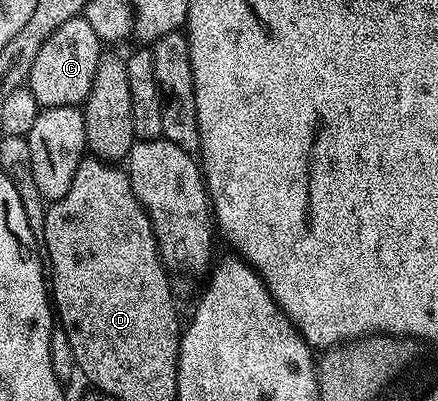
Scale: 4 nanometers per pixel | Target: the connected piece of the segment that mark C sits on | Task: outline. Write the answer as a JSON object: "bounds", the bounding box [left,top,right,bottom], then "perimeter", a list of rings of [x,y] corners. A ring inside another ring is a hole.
{"bounds":[26,17,102,108],"perimeter":[[[83,17],[66,21],[66,25],[58,28],[48,38],[46,45],[38,49],[38,57],[34,57],[26,85],[34,93],[41,108],[83,104],[90,93],[90,85],[94,83],[94,69],[98,69],[101,54],[102,41]]]}

